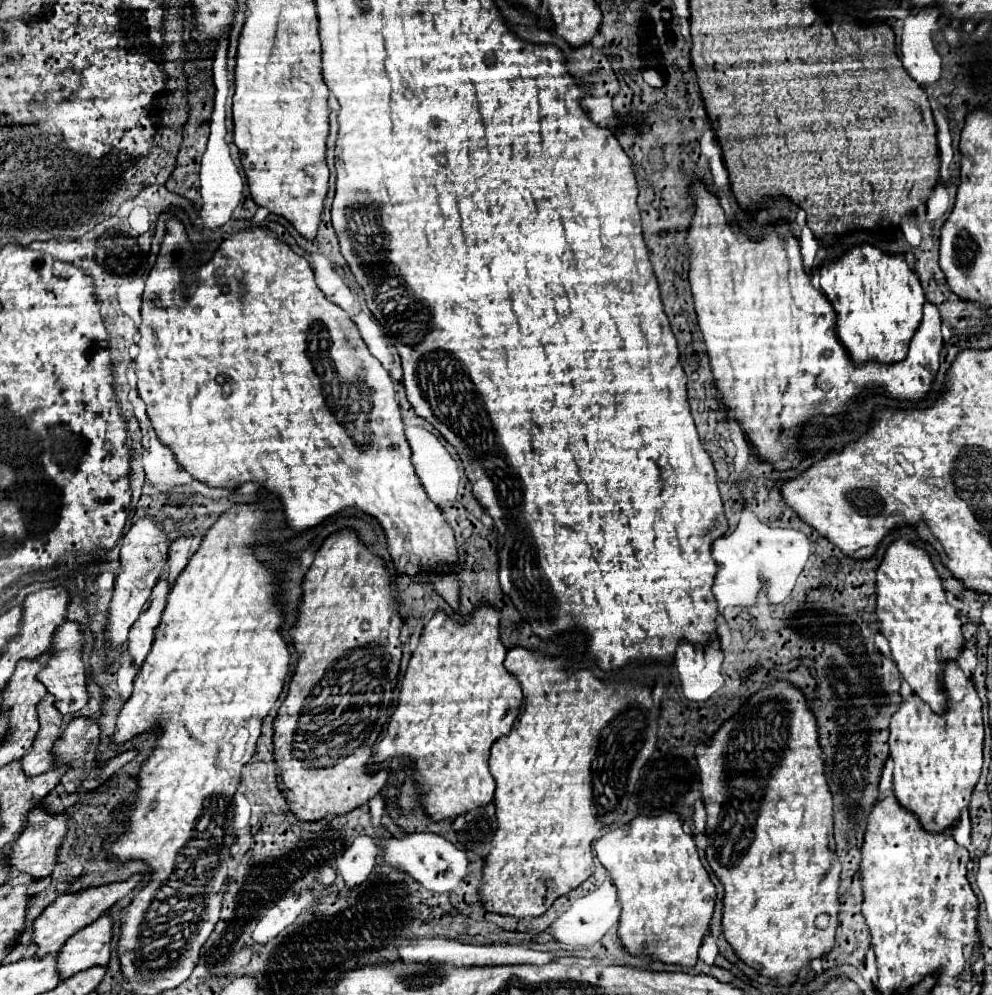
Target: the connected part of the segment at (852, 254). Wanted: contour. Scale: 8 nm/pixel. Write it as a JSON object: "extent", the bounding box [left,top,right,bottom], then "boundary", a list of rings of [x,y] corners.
{"extent":[820,244,926,364],"boundary":[[[858,244],[840,254],[836,260],[826,260],[820,266],[820,288],[832,302],[836,314],[838,314],[838,334],[840,342],[848,350],[850,358],[860,364],[866,360],[880,360],[880,362],[896,362],[904,360],[908,352],[908,342],[914,334],[914,330],[920,324],[922,318],[922,304],[926,300],[924,290],[920,286],[920,278],[916,276],[916,270],[912,270],[906,262],[906,256],[902,252],[888,254],[876,248],[874,244]]]}

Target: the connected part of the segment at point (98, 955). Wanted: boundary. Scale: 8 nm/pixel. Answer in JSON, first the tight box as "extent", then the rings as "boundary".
{"extent":[58,914,112,978],"boundary":[[[102,914],[96,922],[76,932],[58,954],[60,978],[70,978],[90,966],[108,964],[112,942],[112,914]]]}

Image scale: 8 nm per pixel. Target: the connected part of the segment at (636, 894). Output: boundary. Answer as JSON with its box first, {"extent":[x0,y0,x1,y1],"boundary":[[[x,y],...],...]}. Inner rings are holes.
{"extent":[594,812,716,966],"boundary":[[[664,812],[660,816],[634,816],[628,824],[608,830],[600,840],[596,840],[594,850],[618,888],[618,900],[622,906],[618,936],[626,950],[634,956],[646,954],[666,964],[694,966],[698,960],[698,948],[714,912],[716,888],[708,870],[700,862],[694,838],[682,830],[680,816],[676,812]]]}

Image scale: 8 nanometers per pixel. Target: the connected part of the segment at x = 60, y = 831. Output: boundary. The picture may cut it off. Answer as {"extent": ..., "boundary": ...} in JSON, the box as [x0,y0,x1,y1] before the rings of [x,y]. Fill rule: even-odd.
{"extent":[8,806,68,880],"boundary":[[[36,806],[30,812],[28,818],[28,826],[26,830],[20,834],[20,838],[16,840],[16,844],[10,848],[8,856],[10,856],[10,864],[12,868],[16,868],[18,872],[26,872],[32,878],[40,880],[52,874],[52,870],[58,864],[58,852],[62,848],[62,842],[66,838],[68,832],[68,814],[60,812],[60,814],[52,814],[48,812],[44,806]]]}

